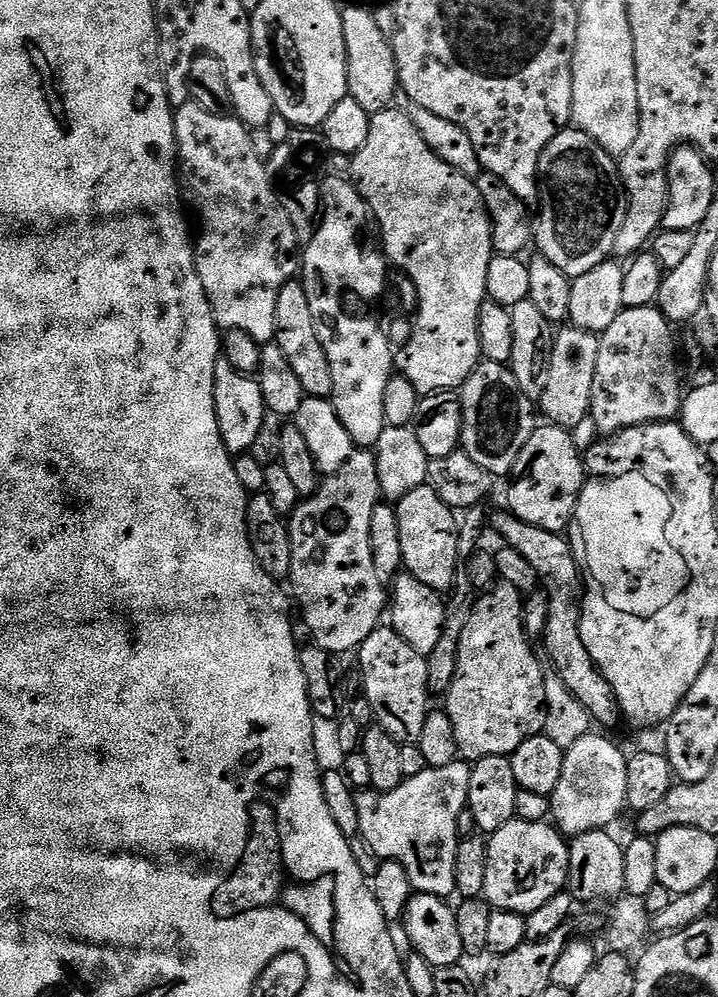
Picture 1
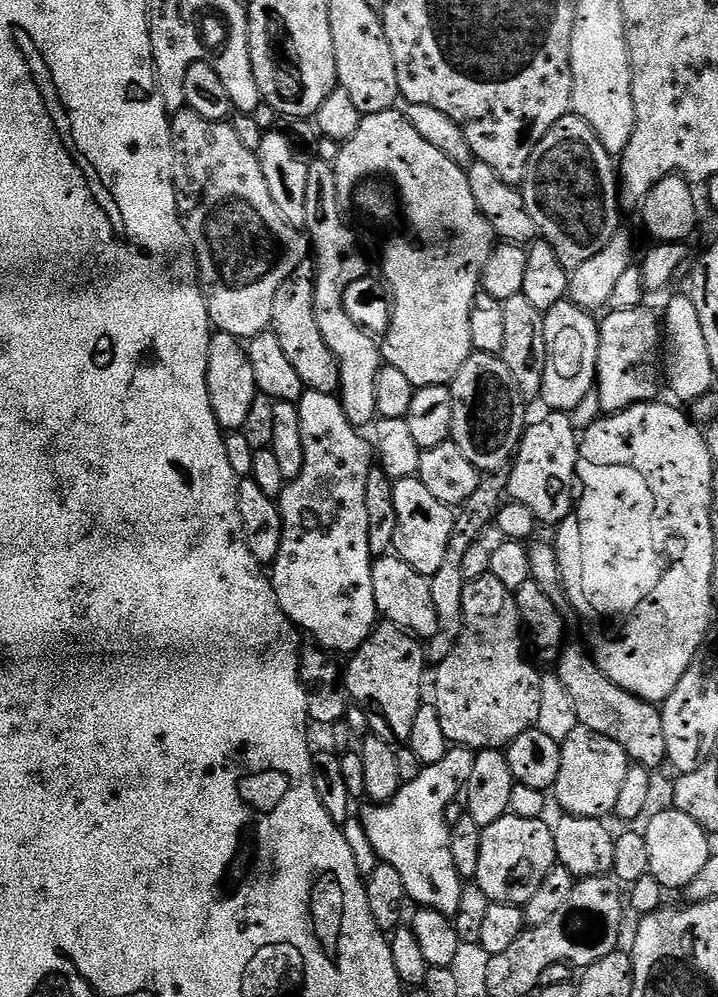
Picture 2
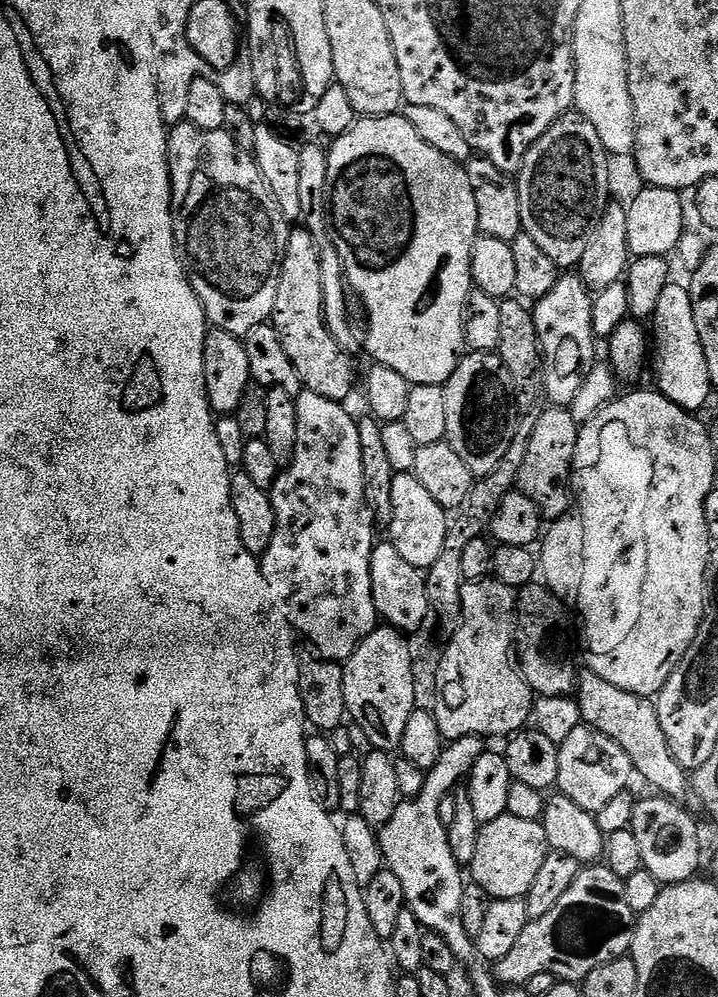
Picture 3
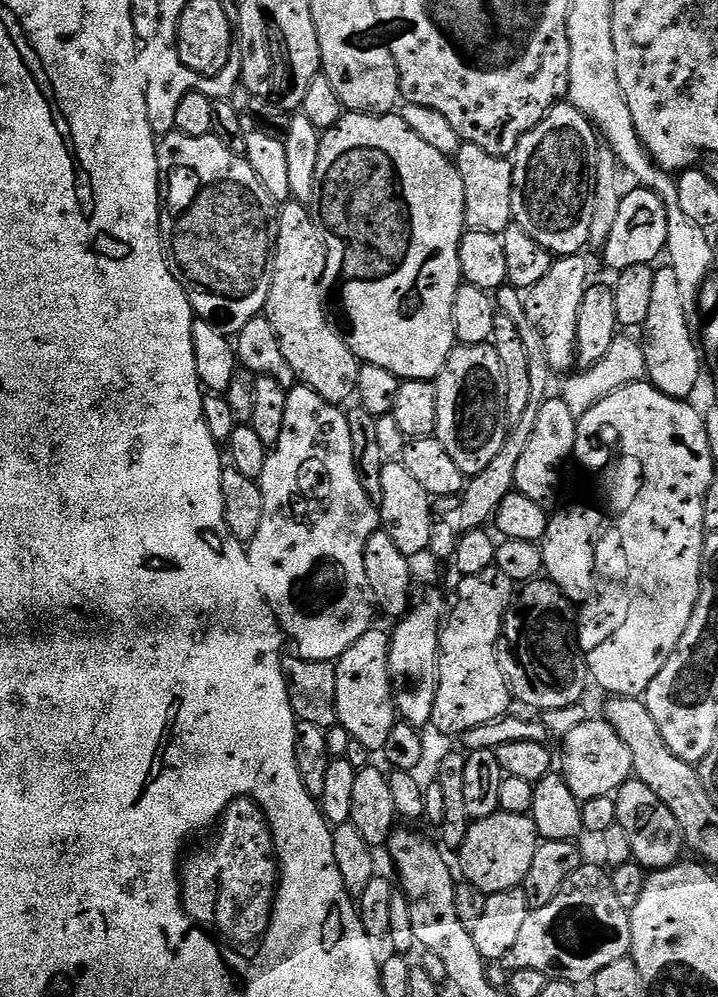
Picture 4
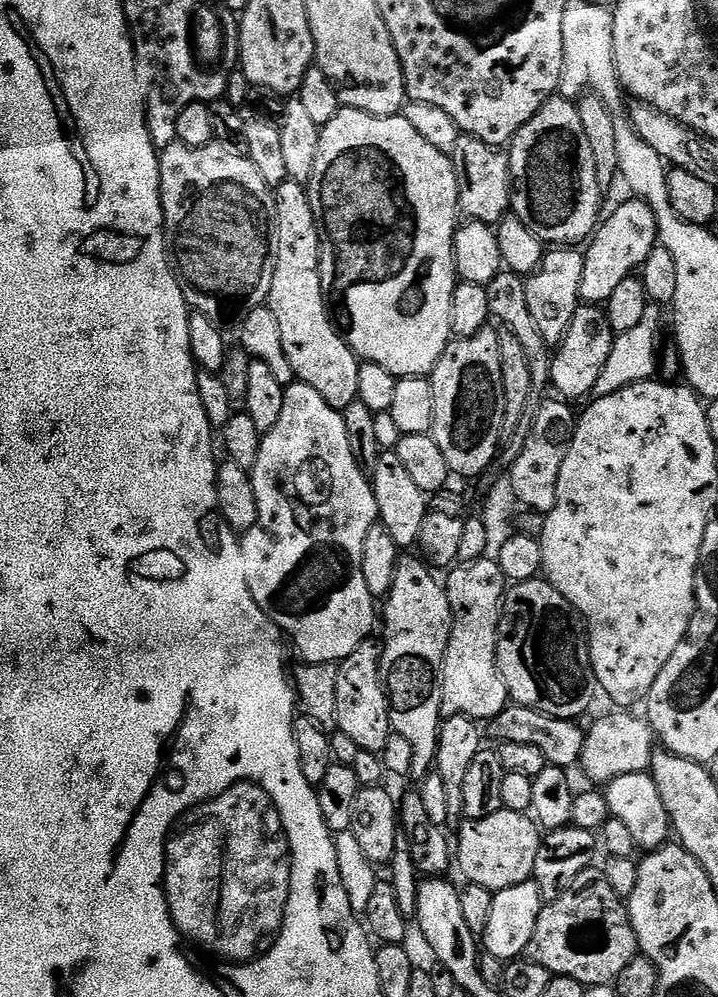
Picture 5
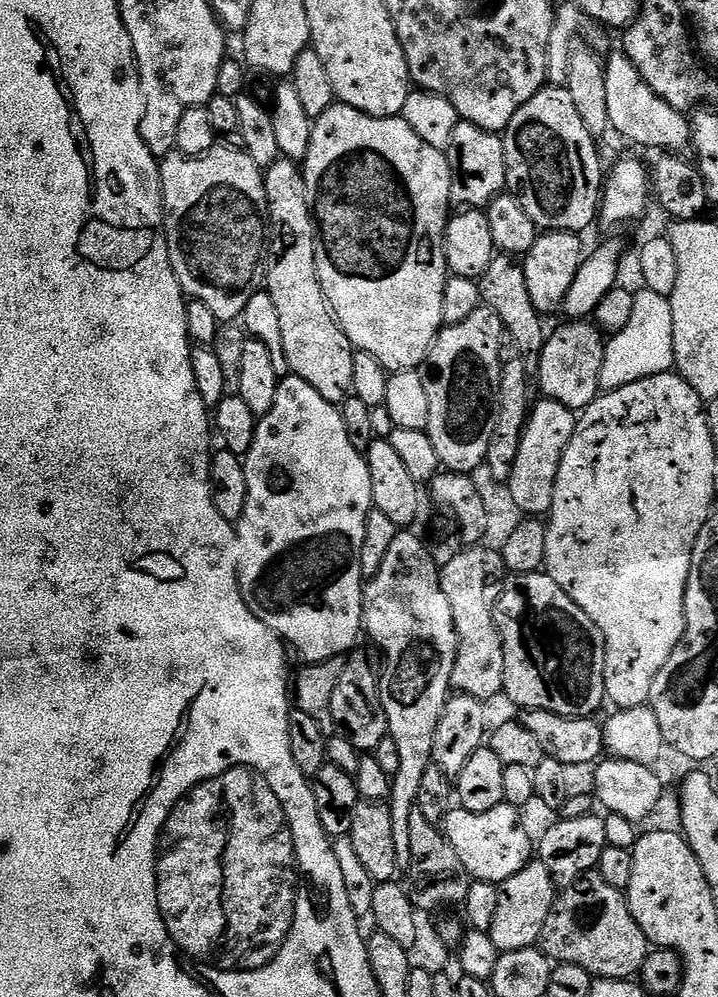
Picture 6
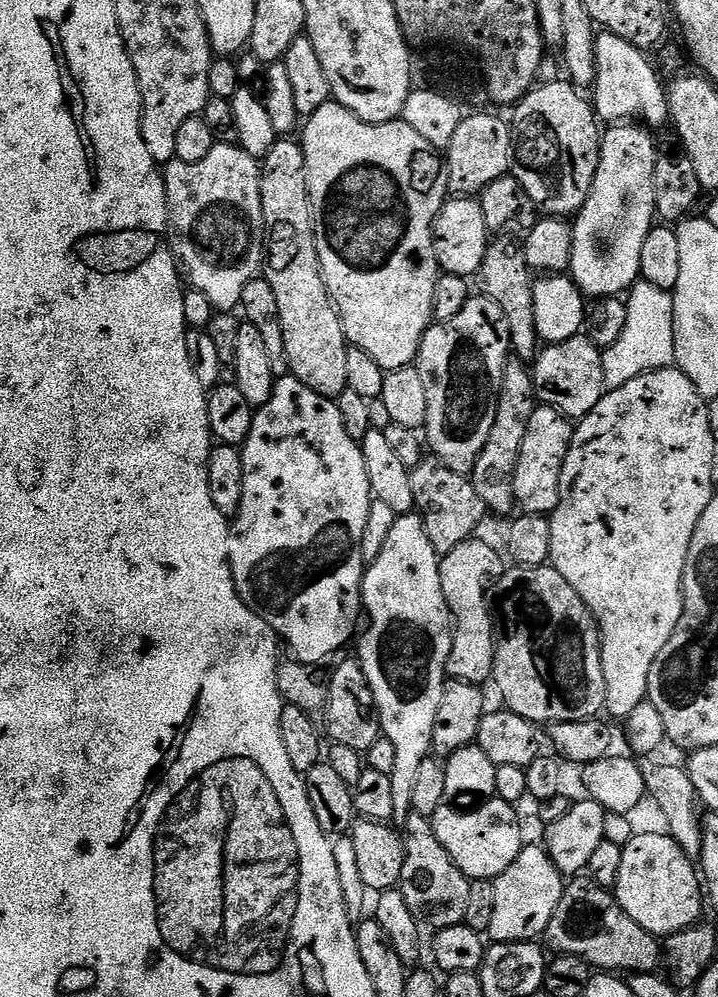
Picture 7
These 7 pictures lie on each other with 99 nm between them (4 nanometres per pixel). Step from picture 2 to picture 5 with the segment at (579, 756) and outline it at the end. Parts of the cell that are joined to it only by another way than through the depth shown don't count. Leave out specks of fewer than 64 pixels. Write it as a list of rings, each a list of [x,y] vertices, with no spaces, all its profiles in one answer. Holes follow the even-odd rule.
[[[612,710],[609,716],[596,720],[584,734],[584,745],[580,755],[579,767],[592,780],[597,780],[600,786],[618,778],[622,774],[638,774],[648,772],[652,767],[654,751],[654,733],[647,719],[640,720],[628,710]]]

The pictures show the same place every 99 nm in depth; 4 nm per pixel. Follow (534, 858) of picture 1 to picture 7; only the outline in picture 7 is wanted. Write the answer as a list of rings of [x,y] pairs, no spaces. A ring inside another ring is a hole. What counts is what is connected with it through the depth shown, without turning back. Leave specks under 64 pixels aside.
[[[493,798],[472,812],[459,812],[457,808],[441,806],[430,819],[434,834],[438,834],[438,842],[442,842],[446,854],[450,854],[452,863],[462,870],[462,874],[466,874],[471,881],[495,881],[526,846],[526,839],[516,821],[516,811],[505,800]]]

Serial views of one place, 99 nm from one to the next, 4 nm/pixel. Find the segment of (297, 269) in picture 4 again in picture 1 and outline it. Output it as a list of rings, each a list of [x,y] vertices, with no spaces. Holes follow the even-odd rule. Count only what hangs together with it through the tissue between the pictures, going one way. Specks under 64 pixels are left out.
[[[293,278],[286,282],[278,294],[278,302],[274,306],[274,330],[274,342],[282,354],[286,354],[291,368],[302,382],[304,395],[329,399],[334,390],[334,374],[330,374],[330,358],[326,358],[326,350],[322,350],[322,342],[318,342],[318,330],[314,330],[314,314],[310,314],[310,301],[299,279]]]

